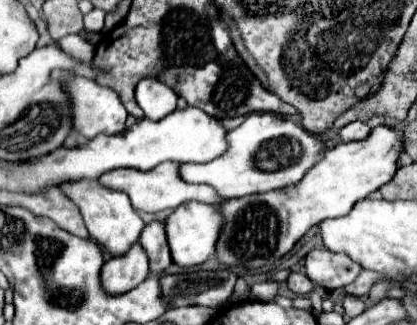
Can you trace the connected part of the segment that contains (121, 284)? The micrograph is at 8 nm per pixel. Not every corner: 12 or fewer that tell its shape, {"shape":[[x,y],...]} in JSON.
{"shape":[[135,243],[101,269],[101,285],[119,295],[149,275],[147,253]]}

